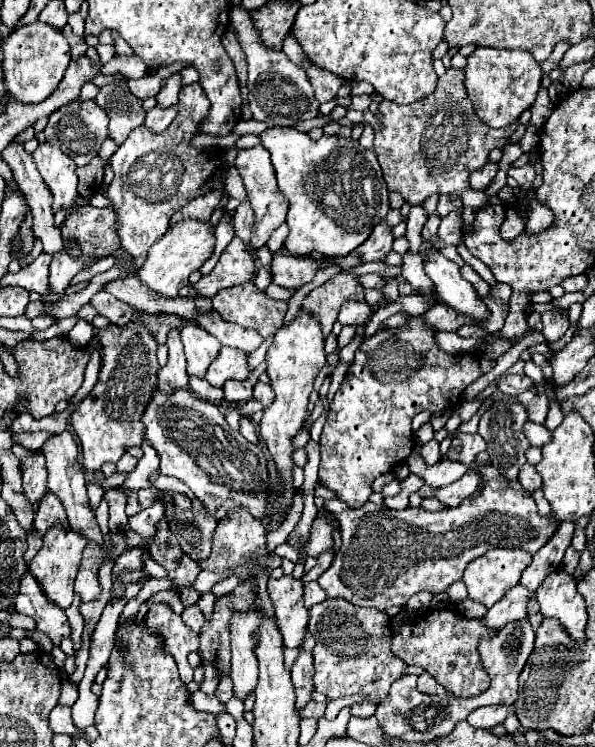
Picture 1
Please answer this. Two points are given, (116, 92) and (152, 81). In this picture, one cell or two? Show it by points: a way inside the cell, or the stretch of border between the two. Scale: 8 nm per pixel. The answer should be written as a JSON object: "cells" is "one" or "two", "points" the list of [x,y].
{"cells":"two","points":[[127,83],[127,87],[130,89],[130,92],[132,92],[132,94],[136,98],[139,98],[142,101]]}

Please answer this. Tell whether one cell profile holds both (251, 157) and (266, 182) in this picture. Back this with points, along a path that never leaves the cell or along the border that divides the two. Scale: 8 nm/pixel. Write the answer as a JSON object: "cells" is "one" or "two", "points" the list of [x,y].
{"cells":"one","points":[[263,170]]}

